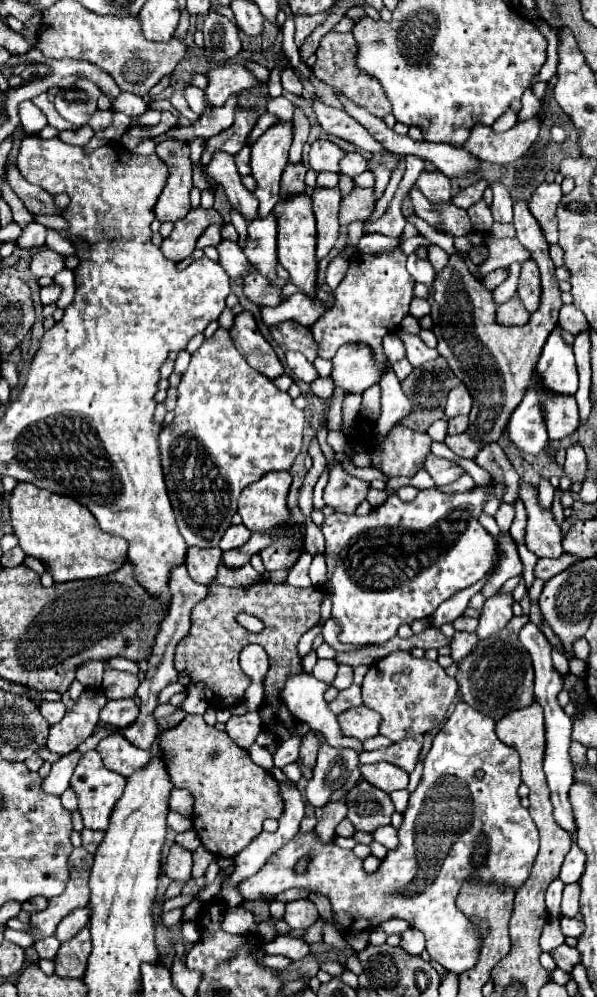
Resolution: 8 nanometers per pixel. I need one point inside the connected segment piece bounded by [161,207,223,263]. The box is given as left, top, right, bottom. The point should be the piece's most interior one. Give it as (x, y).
(180, 245)

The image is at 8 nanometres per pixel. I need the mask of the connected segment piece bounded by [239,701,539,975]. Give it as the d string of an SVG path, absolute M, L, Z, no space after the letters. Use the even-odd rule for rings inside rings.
M459 701L451 717L445 721L443 729L435 735L433 747L429 749L423 761L421 783L415 793L409 797L409 807L403 813L403 825L399 829L399 849L389 851L385 861L379 865L375 873L363 871L363 861L355 857L353 851L341 849L335 843L323 843L315 831L303 833L299 831L271 861L239 885L239 891L245 899L261 899L261 895L279 895L285 889L299 887L309 889L319 895L325 895L331 901L335 911L337 925L343 927L343 933L351 931L367 931L381 925L387 919L405 919L411 927L423 931L427 941L427 953L431 959L441 963L451 973L463 973L475 967L481 949L481 935L475 925L455 907L455 897L459 895L461 881L475 873L483 881L499 881L511 887L519 887L531 871L531 865L539 851L539 833L537 827L525 807L521 807L521 797L517 787L521 785L519 773L519 755L513 747L501 743L495 735L495 721L491 717L471 709L467 703ZM485 769L485 777L477 779L475 771ZM483 837L489 839L489 853L483 869L475 869L471 863L473 849L477 841ZM299 859L309 859L305 873L297 873L295 865Z

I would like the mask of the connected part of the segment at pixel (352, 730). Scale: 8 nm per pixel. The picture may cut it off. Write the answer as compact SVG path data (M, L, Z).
M365 705L351 707L339 715L339 727L343 737L353 737L359 741L379 735L379 721L381 721L379 713Z

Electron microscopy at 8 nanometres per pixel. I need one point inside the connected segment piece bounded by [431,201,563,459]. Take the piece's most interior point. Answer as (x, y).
(497, 362)

